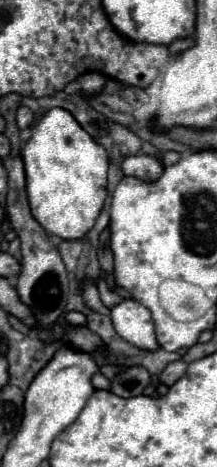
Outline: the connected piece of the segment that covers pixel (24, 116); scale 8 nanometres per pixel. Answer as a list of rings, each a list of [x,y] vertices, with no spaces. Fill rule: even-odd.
[[[21,105],[19,111],[17,111],[17,125],[19,125],[19,129],[29,129],[33,125],[33,121],[35,121],[35,115],[27,107]]]

